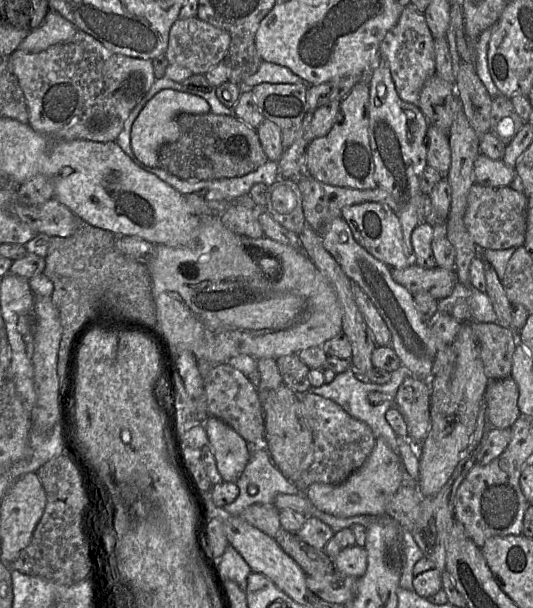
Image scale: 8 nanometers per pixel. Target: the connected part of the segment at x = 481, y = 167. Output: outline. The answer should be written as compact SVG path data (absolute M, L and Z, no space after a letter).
M481 154L475 160L473 174L476 184L489 187L510 187L516 176L515 168Z

